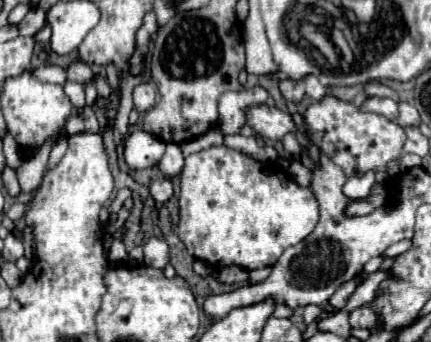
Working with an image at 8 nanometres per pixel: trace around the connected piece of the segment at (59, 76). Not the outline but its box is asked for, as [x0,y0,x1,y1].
[34,65,66,83]

